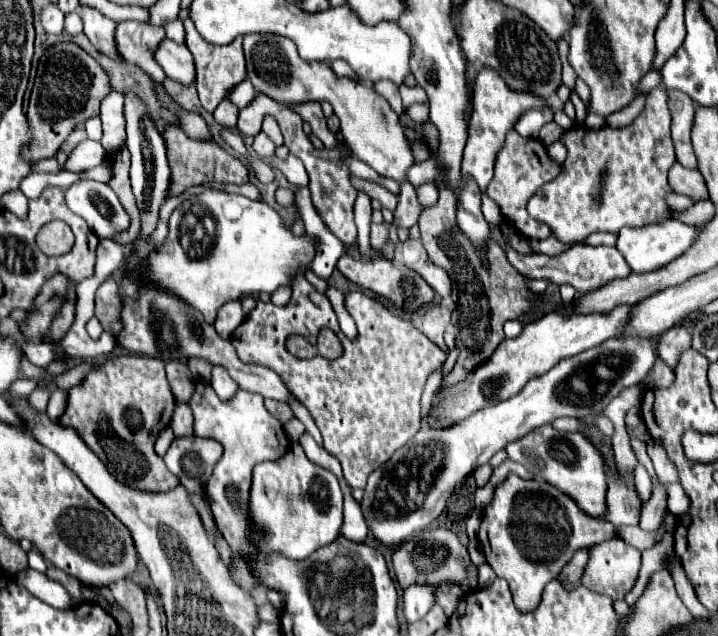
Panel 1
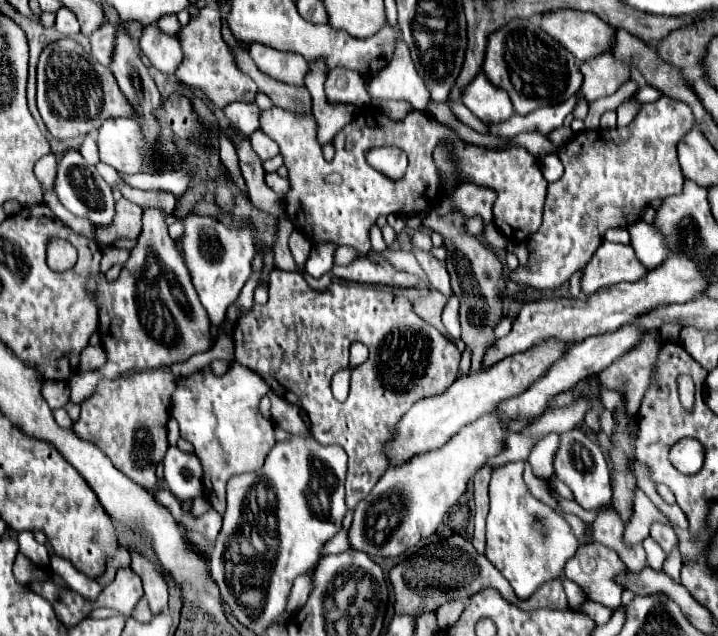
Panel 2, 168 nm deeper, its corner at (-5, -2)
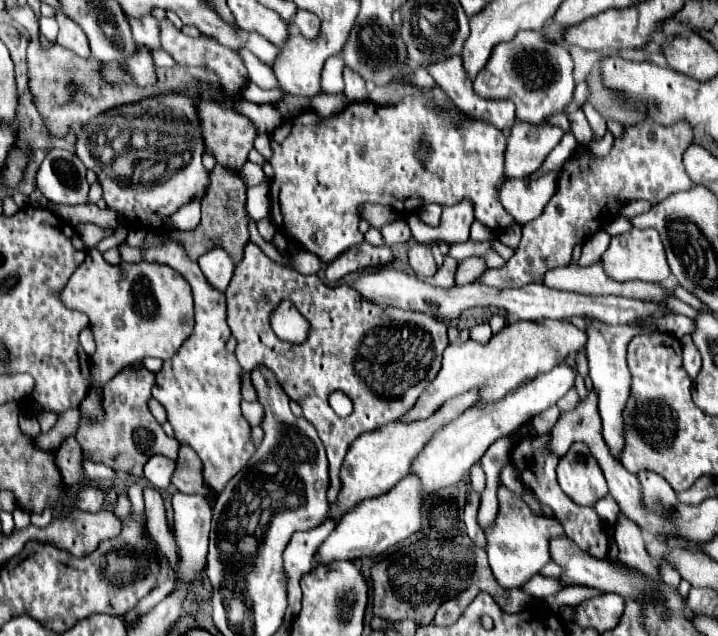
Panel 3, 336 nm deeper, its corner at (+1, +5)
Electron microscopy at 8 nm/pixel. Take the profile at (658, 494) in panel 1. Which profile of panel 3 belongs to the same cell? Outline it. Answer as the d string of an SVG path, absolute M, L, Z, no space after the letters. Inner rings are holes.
M661 564L661 566L659 566L659 570L661 570L661 578L663 578L663 582L665 582L665 584L669 584L669 586L673 586L673 588L677 588L677 586L679 586L681 576L677 574L677 570L675 570L675 568L671 568L669 564Z

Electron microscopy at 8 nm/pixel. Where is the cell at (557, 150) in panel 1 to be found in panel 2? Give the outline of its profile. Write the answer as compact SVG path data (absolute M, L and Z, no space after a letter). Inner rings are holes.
M551 153L551 155L545 155L545 157L541 159L541 171L543 171L543 177L545 177L549 183L553 183L553 181L557 181L557 179L563 175L563 165L561 165L559 157Z

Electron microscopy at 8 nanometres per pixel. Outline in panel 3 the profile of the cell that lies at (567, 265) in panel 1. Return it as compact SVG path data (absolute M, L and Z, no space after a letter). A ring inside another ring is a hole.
M633 228L633 230L629 230L629 234L619 234L619 236L611 238L607 252L601 256L601 262L605 266L605 272L617 282L625 282L625 280L663 282L671 274L667 258L665 258L665 248L661 244L657 230L653 230L653 228L649 228L649 230Z

